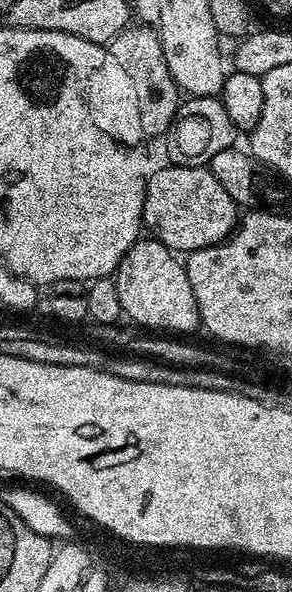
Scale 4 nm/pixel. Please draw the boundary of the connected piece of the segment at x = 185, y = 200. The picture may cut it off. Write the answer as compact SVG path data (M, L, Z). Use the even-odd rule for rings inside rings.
M168 164L148 176L145 190L143 224L152 238L158 239L179 255L186 255L216 245L235 232L241 220L240 206L217 183L207 167L185 167Z

